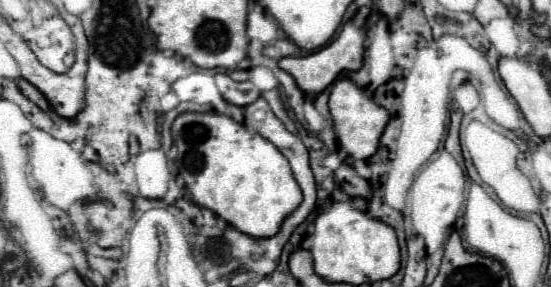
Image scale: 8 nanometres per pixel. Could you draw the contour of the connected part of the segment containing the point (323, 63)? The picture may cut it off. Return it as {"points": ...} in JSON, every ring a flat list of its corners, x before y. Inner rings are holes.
{"points":[[348,20,342,28,342,32,336,36,334,42,330,42,328,46,324,46,318,52,312,52,308,56,288,56,280,60,280,68,286,70,288,74,294,76,294,80,298,82,300,90,308,92,308,94,320,94,324,88,328,88,336,76,342,70,358,70,362,66,362,54,364,54,364,38,366,38,366,30,364,26,358,26,354,20]]}

